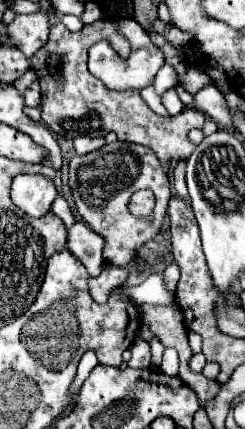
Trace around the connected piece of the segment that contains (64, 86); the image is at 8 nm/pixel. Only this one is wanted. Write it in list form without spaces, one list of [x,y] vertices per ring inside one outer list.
[[[101,18],[91,25],[85,25],[80,32],[70,32],[62,22],[56,22],[50,30],[48,42],[32,56],[32,70],[36,72],[40,86],[42,86],[42,120],[44,124],[62,138],[76,138],[84,134],[94,134],[94,114],[100,120],[98,134],[104,136],[106,132],[116,132],[118,140],[134,142],[152,148],[164,172],[170,170],[170,162],[188,160],[194,152],[194,144],[188,142],[188,132],[192,128],[202,128],[206,116],[198,110],[184,110],[178,116],[160,116],[150,110],[150,106],[140,98],[138,90],[110,90],[106,88],[94,74],[88,70],[88,48],[102,36],[107,36],[110,43],[115,43],[118,54],[127,58],[130,54],[130,44],[122,38],[114,27],[114,22]]]

